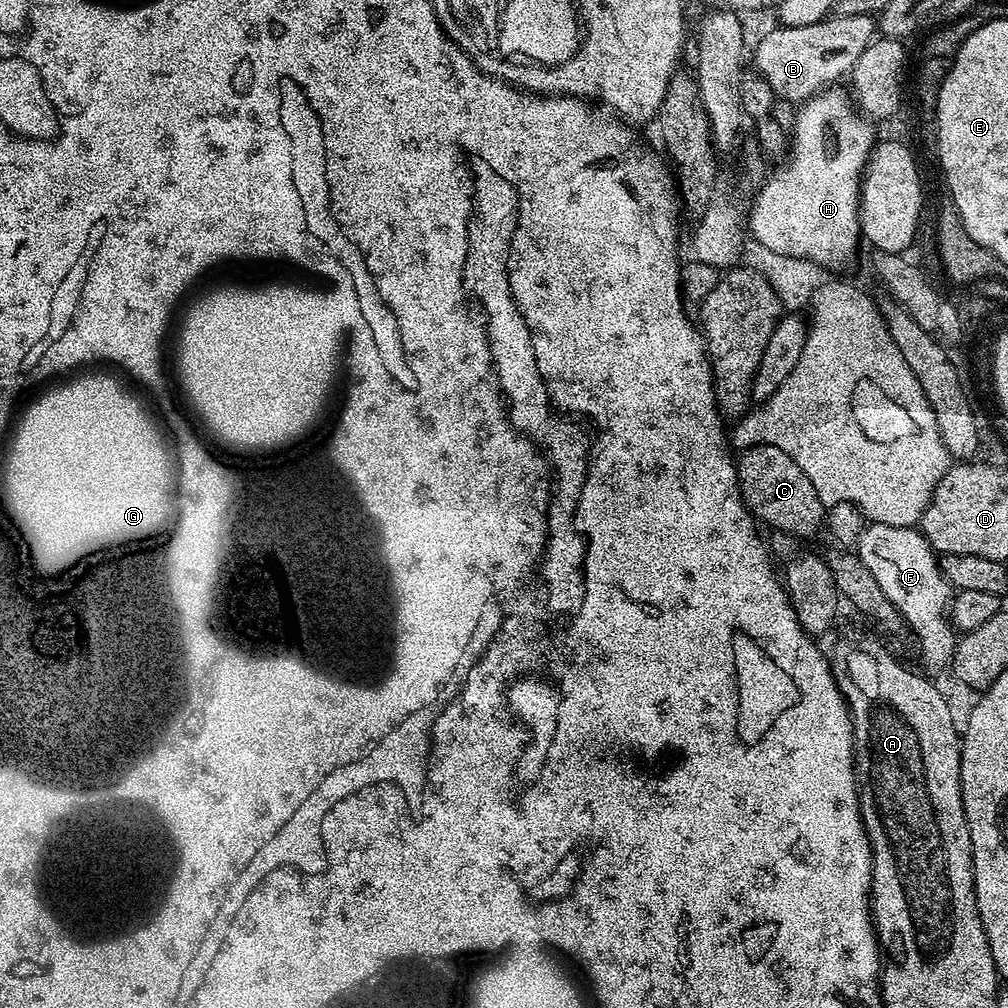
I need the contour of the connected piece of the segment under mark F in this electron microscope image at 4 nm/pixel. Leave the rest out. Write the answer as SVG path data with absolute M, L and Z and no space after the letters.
M869 523L856 537L854 551L862 558L866 570L874 574L874 582L882 586L882 594L900 612L907 631L917 636L916 644L925 666L931 670L949 667L958 639L948 617L954 589L940 568L936 549L919 527Z

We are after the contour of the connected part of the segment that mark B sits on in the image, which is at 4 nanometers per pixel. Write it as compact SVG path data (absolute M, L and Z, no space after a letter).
M831 15L820 20L818 23L811 23L810 26L790 27L788 25L776 26L758 44L754 54L756 58L755 71L764 77L772 87L775 95L782 101L796 100L803 101L812 95L813 92L833 85L839 76L847 77L852 67L858 62L858 58L867 50L875 39L878 30L877 23L872 16L868 15Z

